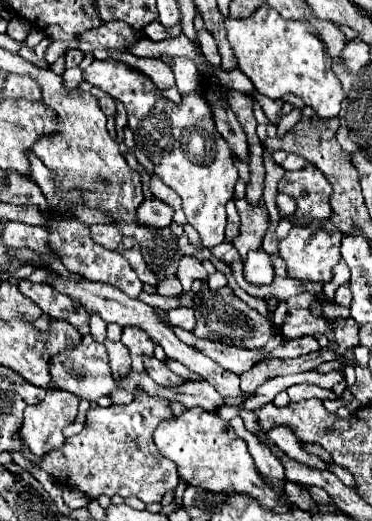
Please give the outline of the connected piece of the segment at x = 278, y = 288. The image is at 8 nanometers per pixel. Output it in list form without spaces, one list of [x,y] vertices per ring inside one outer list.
[[[275,277],[271,285],[265,285],[265,287],[251,287],[251,285],[247,285],[245,289],[253,297],[269,297],[269,295],[275,295],[277,299],[289,299],[289,297],[299,295],[303,291],[307,291],[311,295],[317,295],[317,293],[321,293],[321,287],[323,285],[317,285],[317,283],[305,285],[303,281],[295,281],[291,277],[285,277],[285,279],[283,277]]]

